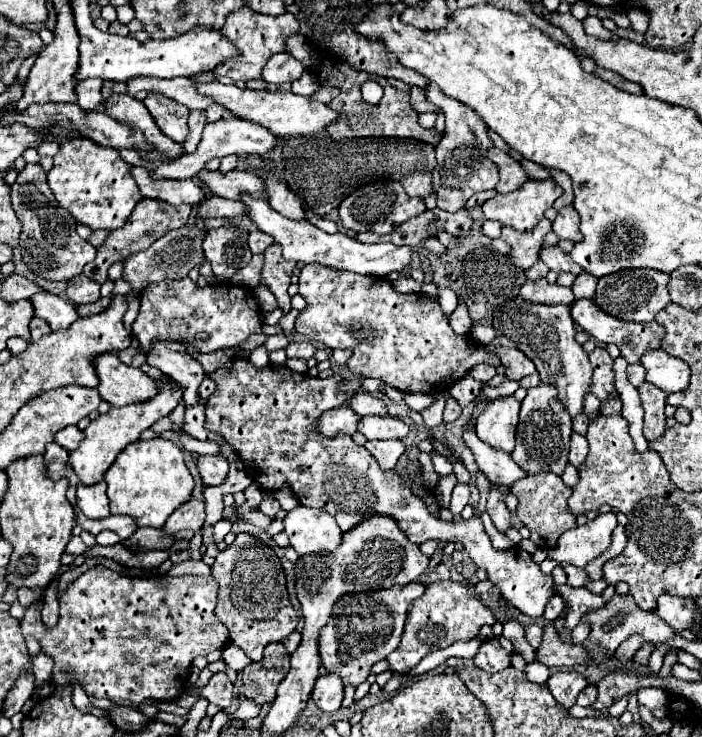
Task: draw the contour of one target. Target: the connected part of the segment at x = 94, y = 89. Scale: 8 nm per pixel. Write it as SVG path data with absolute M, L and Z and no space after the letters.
M85 79L77 83L77 97L79 97L79 107L83 111L95 111L97 105L101 103L101 87L103 79Z

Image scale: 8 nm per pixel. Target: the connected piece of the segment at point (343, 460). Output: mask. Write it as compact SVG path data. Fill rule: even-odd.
M233 357L229 359L223 367L213 371L209 375L215 381L215 393L207 401L205 409L205 429L219 433L239 455L239 459L245 465L245 471L253 477L253 481L263 489L263 491L279 491L283 485L289 485L295 497L299 499L301 505L305 507L315 507L327 511L341 531L349 531L355 527L361 519L367 519L371 515L391 515L397 519L399 529L407 535L411 543L425 543L429 539L435 541L451 541L451 543L461 543L473 563L489 573L489 581L501 589L503 597L515 605L519 611L523 611L529 617L541 617L545 611L545 605L549 599L555 595L555 583L551 575L543 575L539 565L531 559L527 551L521 547L511 547L507 551L495 551L491 545L491 539L487 537L485 529L481 527L479 517L471 517L469 521L443 521L435 517L425 501L413 493L411 485L399 475L397 469L385 471L379 467L379 463L369 455L369 451L361 445L357 445L351 437L339 435L339 437L325 437L317 431L317 419L323 415L323 411L335 409L347 399L351 399L355 393L345 393L339 389L343 383L341 375L333 375L329 379L319 379L303 373L295 373L285 365L275 365L267 363L265 367L257 369L249 359L243 357Z

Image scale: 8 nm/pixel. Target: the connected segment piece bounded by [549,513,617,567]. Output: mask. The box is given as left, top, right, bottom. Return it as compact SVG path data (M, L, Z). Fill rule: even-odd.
M603 513L581 527L565 531L557 545L549 549L549 557L557 563L585 567L611 545L611 531L617 527L615 513Z

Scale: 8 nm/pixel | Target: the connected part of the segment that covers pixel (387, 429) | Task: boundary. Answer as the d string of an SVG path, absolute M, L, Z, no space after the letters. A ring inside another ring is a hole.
M367 415L359 423L359 431L367 439L405 439L409 433L409 425L405 425L397 417Z

